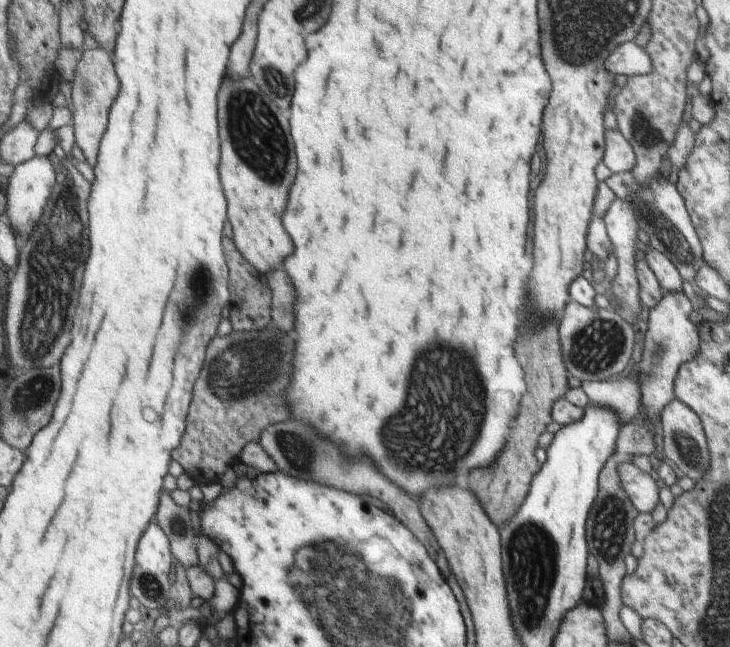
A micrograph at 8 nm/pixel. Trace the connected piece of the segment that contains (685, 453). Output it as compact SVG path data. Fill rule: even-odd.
M673 398L661 409L659 418L662 453L693 482L701 480L708 472L709 454L699 415L684 402Z

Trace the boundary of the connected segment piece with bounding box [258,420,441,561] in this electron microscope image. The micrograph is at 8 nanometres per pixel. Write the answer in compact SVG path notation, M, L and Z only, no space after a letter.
M289 420L267 425L261 432L258 443L281 472L292 474L293 477L321 483L323 486L348 491L354 495L364 494L378 498L391 509L392 514L398 521L416 535L419 542L428 550L433 561L440 561L441 550L436 537L433 536L428 523L421 518L415 500L411 500L411 494L405 494L405 490L401 490L397 484L389 482L380 471L371 466L369 460L361 458L357 462L347 464L337 454L337 450L329 442L315 436L315 432L311 428L303 428L301 424L295 424L295 422L289 422Z

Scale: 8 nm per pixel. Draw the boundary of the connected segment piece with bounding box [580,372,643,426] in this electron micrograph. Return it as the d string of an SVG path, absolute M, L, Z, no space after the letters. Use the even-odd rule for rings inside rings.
M638 372L636 380L632 380L629 376L628 378L621 378L621 380L612 380L611 378L607 381L583 381L580 384L585 396L588 398L587 406L601 405L602 407L611 409L614 413L618 414L618 417L622 422L621 426L625 423L629 423L631 418L637 415L639 406L643 404L643 402L641 402L640 386L641 378L638 376Z

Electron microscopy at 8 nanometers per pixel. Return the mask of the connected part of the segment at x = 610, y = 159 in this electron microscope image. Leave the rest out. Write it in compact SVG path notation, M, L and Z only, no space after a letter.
M609 129L606 132L603 164L612 173L631 171L636 164L636 155L632 145L618 129Z

